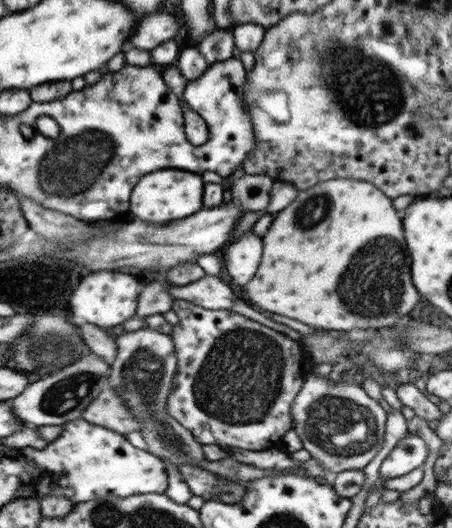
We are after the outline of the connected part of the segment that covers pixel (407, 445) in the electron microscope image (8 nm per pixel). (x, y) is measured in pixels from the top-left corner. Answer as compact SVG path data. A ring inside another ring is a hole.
M410 433L398 442L380 464L379 474L385 479L404 476L416 468L431 462L436 455L432 455L428 445L418 433Z

